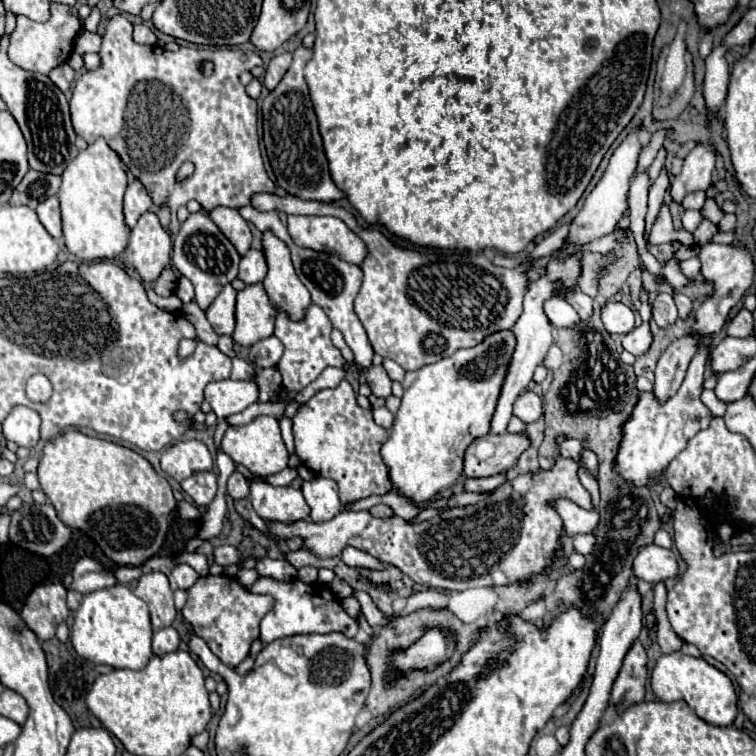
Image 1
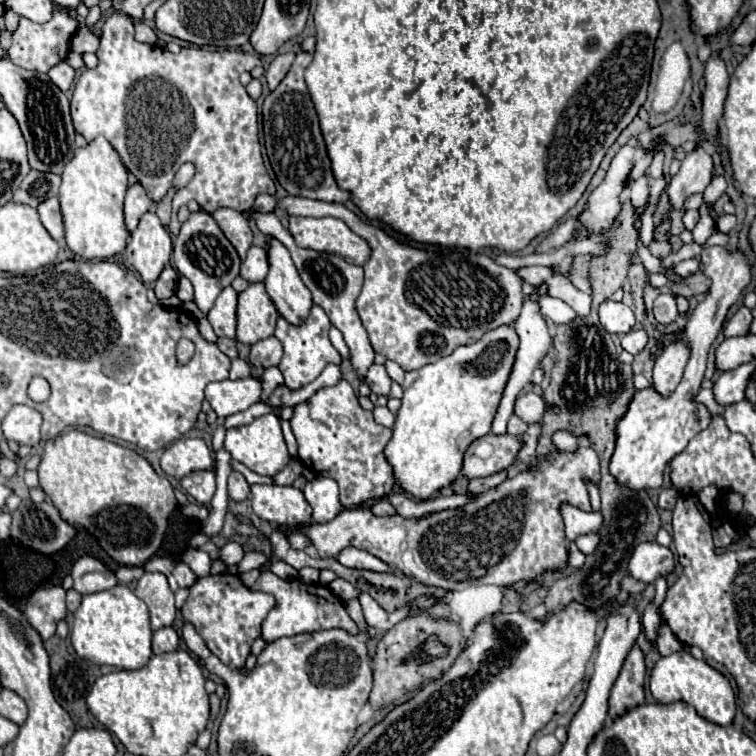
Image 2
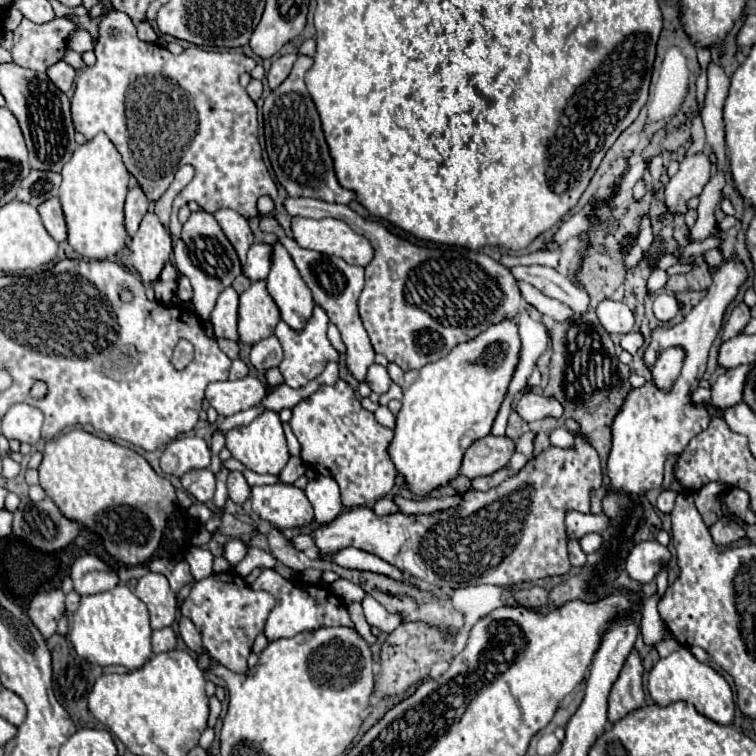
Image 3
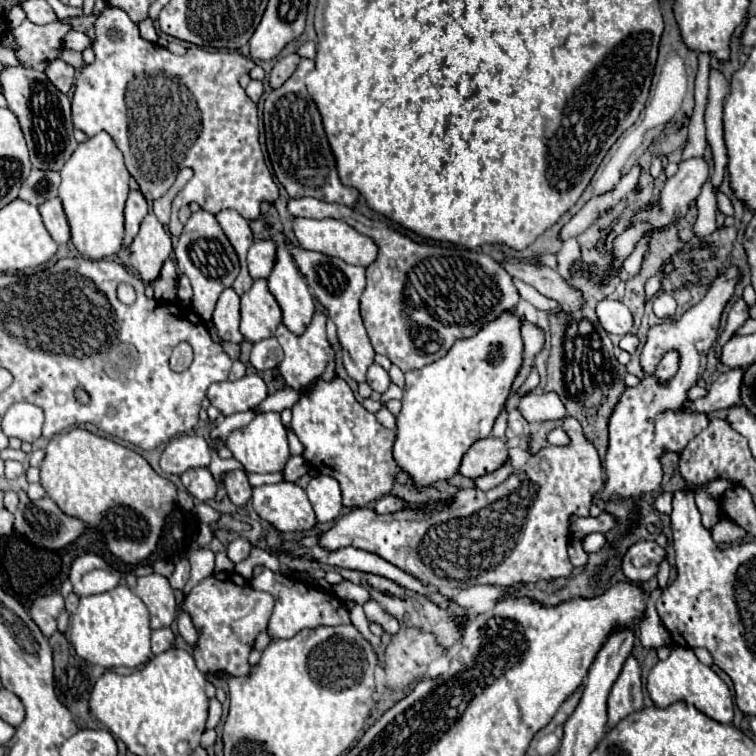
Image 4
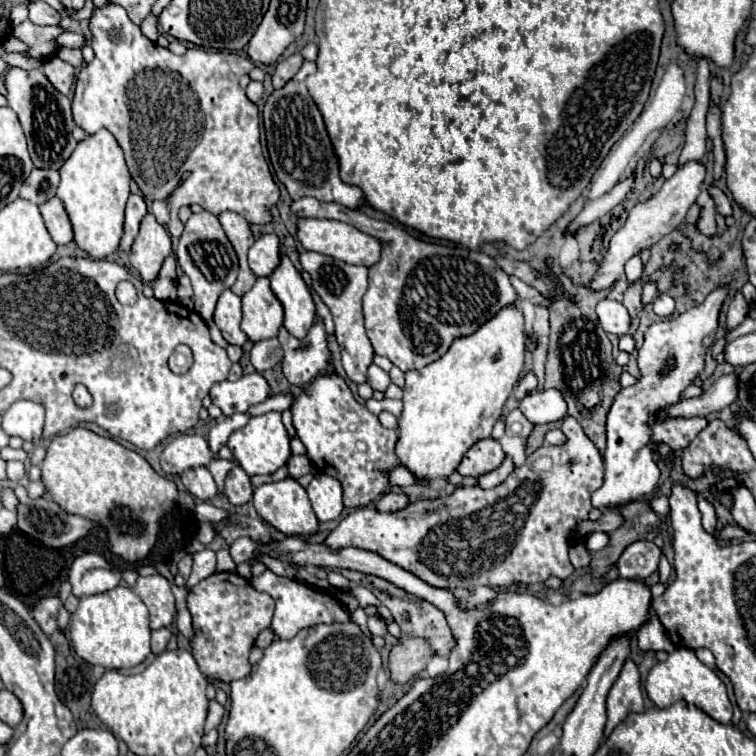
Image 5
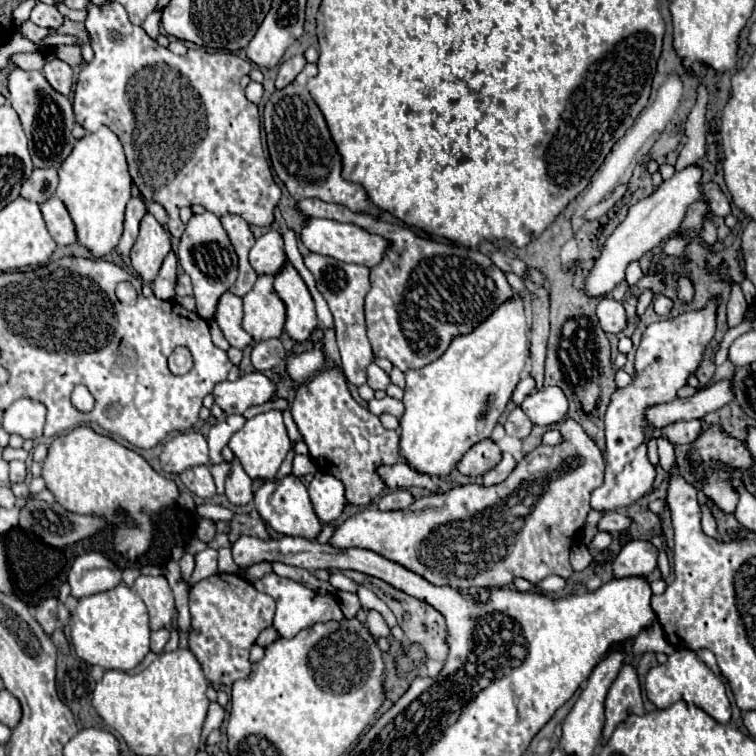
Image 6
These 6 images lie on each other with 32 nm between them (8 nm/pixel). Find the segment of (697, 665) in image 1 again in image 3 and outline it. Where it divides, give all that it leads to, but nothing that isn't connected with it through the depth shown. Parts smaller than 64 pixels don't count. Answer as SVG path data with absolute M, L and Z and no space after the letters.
M680 648L678 652L674 652L666 658L660 658L656 662L656 666L652 668L652 672L648 676L648 690L650 690L650 696L654 698L654 702L660 706L668 706L672 702L684 700L684 702L692 704L702 716L710 718L716 724L730 724L734 718L736 704L734 704L730 684L712 666L698 662L688 648Z

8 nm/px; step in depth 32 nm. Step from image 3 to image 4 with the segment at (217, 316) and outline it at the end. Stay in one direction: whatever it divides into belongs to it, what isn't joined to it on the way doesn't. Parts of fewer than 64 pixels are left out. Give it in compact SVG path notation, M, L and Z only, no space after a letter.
M226 288L218 302L216 302L216 310L212 314L212 324L218 332L218 336L222 340L230 340L240 344L242 342L242 334L238 330L240 324L240 298L232 288Z

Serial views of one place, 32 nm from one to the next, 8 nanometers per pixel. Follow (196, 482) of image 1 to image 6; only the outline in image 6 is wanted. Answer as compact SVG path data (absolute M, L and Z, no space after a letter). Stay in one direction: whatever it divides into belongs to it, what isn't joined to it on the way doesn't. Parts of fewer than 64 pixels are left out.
M194 466L190 470L184 470L180 474L180 480L198 498L206 500L206 498L212 498L216 494L216 486L214 486L214 480L212 480L208 466Z

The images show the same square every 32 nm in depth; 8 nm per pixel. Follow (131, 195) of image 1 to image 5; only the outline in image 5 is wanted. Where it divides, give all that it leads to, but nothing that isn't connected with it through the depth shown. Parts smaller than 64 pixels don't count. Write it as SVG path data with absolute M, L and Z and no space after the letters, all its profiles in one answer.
M130 194L128 204L126 204L126 222L124 222L124 238L120 242L120 250L130 252L130 246L138 234L138 226L142 218L146 216L146 202L142 194Z

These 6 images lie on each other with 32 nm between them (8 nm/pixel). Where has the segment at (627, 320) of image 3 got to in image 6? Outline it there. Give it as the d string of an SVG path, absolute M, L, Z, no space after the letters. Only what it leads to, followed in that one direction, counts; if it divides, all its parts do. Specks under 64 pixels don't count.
M602 298L596 308L596 314L600 318L600 326L604 332L612 332L612 334L624 332L628 318L626 318L626 310L620 302L616 302L612 298Z

